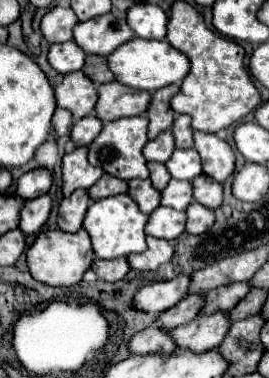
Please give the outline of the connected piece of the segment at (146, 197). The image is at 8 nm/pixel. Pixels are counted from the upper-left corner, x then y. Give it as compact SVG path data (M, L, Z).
M129 180L129 196L133 196L141 212L147 216L161 204L161 192L153 188L151 180Z

